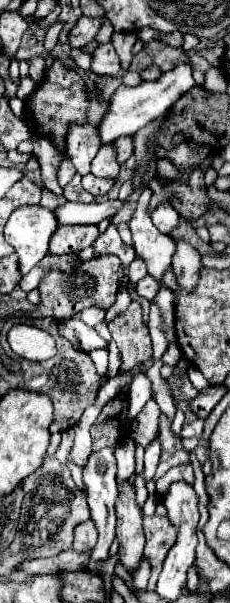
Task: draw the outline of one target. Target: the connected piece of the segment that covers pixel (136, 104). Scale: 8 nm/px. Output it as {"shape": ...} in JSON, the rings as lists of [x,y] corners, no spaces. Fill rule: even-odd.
{"shape":[[[178,65],[176,69],[160,75],[156,81],[152,83],[140,83],[136,87],[126,87],[120,85],[112,97],[110,97],[110,105],[106,115],[102,117],[102,121],[98,123],[98,135],[100,135],[100,143],[108,143],[114,141],[118,137],[124,135],[134,135],[138,129],[142,129],[146,123],[154,121],[156,117],[164,115],[180,97],[182,93],[186,93],[188,89],[192,89],[196,83],[192,79],[192,67],[190,65]]]}

